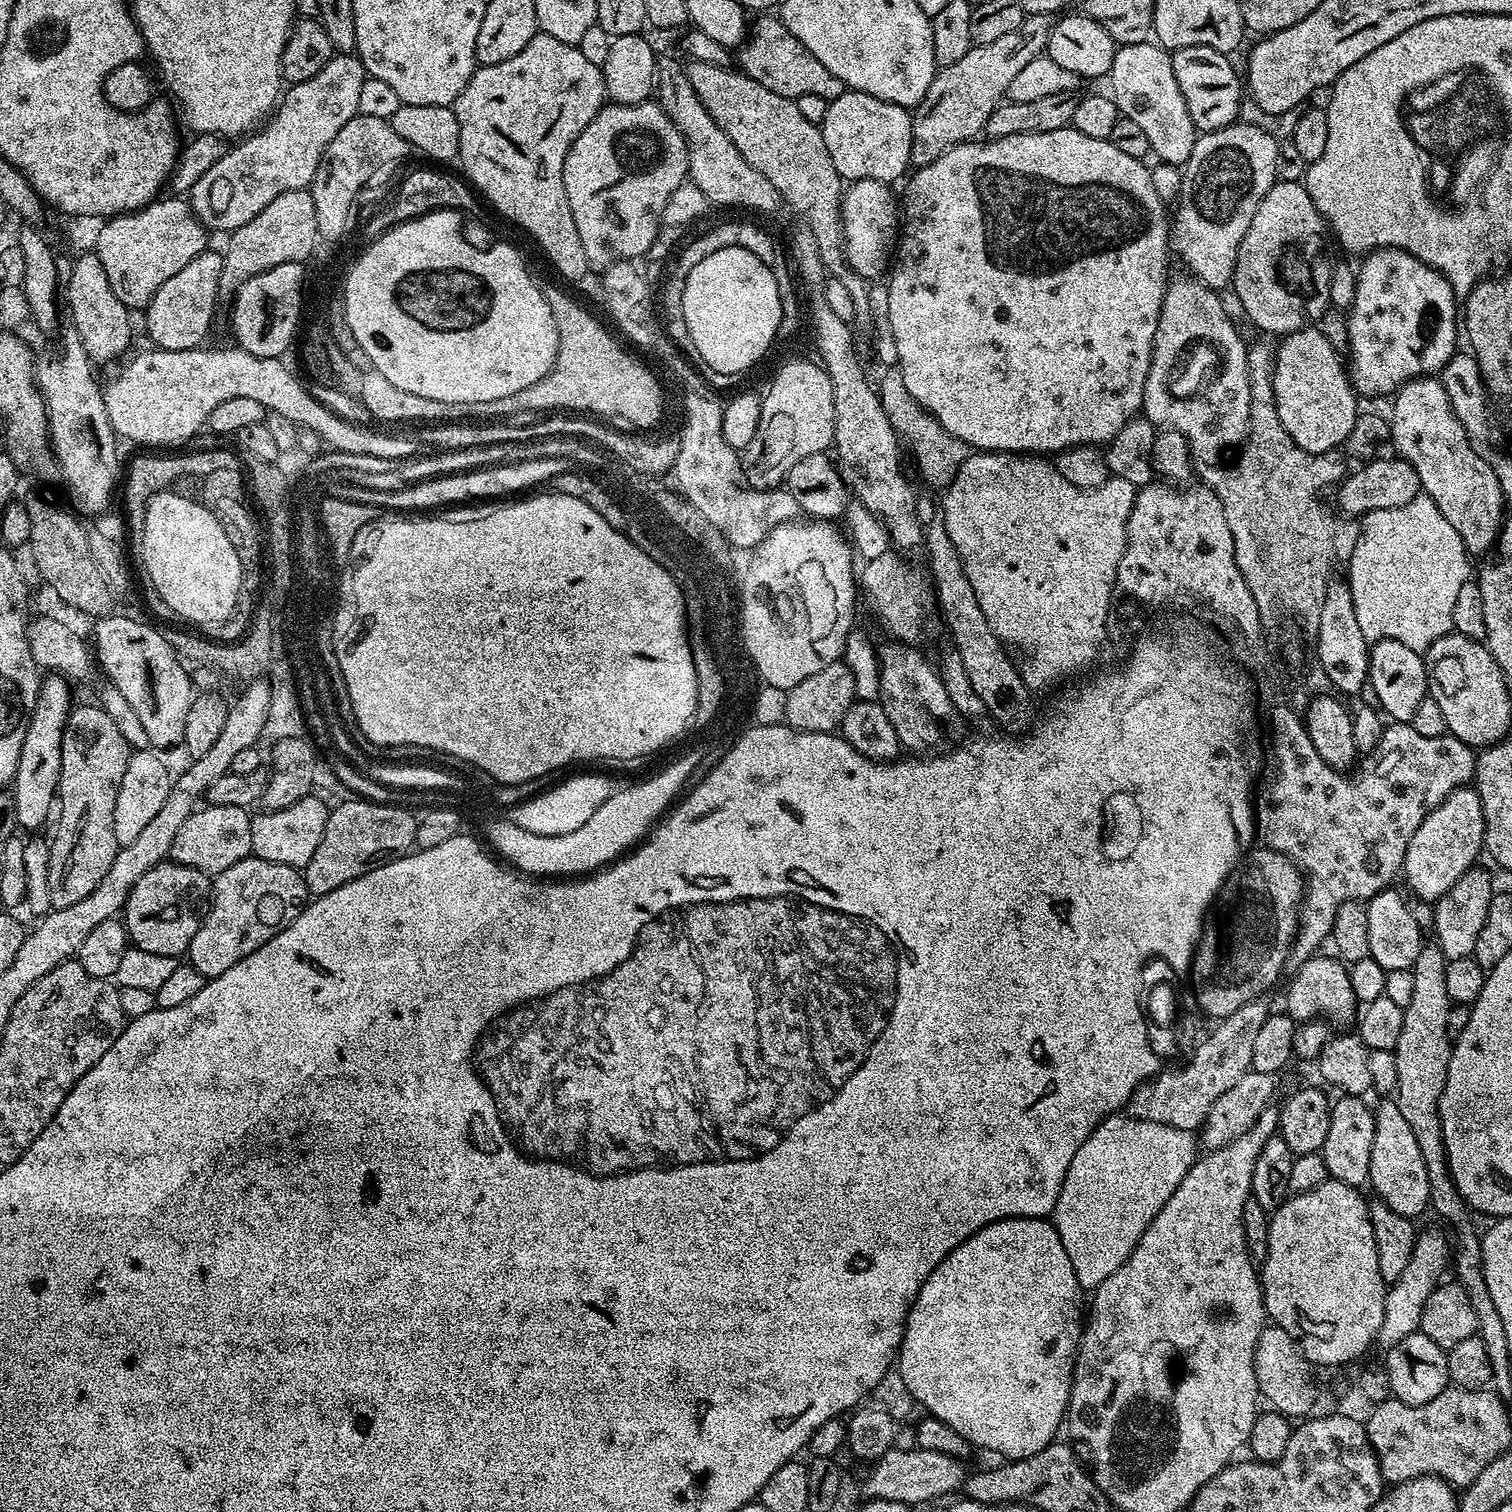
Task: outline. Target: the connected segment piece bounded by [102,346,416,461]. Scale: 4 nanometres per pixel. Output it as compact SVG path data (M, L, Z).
M201 346L190 351L162 348L151 350L152 352L140 352L133 360L125 359L119 365L121 368L117 370L116 377L109 384L105 383L102 388L106 414L117 437L124 439L125 436L136 444L176 444L192 437L200 428L202 430L210 411L219 403L231 398L249 398L257 401L265 411L273 415L289 418L292 424L314 430L320 434L323 443L333 451L401 461L416 456L415 443L409 435L386 434L368 426L352 425L336 416L306 390L284 364L283 359L258 358L248 351L242 351L239 346L231 347L224 350L208 350L208 347Z

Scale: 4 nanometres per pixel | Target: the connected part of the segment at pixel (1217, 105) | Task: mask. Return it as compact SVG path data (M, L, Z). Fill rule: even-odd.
M1186 46L1177 48L1171 53L1174 66L1174 78L1178 78L1178 86L1182 90L1182 98L1186 98L1186 110L1190 110L1190 118L1194 126L1201 132L1213 132L1233 123L1240 115L1242 99L1242 80L1236 77L1232 64L1225 53L1214 50L1210 46Z

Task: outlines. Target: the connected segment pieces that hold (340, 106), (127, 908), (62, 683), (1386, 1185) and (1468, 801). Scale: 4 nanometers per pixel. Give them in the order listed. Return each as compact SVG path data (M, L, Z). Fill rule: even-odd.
M336 54L314 78L291 85L279 97L267 123L256 130L261 132L245 135L237 148L229 147L202 178L194 182L190 193L192 213L205 229L213 233L234 233L246 226L250 218L262 214L278 194L308 188L334 134L358 115L358 93L365 78L364 63L359 56Z
M163 862L138 879L124 904L122 919L128 939L135 947L151 953L183 957L208 910L212 880L208 873L175 862Z
M48 674L40 681L32 716L26 726L26 739L22 741L22 754L18 758L16 779L10 785L14 798L16 823L23 828L40 828L49 820L58 800L60 771L62 770L62 738L68 713L74 707L69 681L59 674Z
M1388 1098L1385 1104L1376 1104L1374 1111L1374 1146L1370 1150L1370 1174L1368 1184L1373 1188L1375 1199L1386 1202L1390 1210L1397 1214L1419 1218L1430 1208L1432 1199L1432 1187L1430 1178L1426 1178L1426 1162L1422 1162L1422 1150L1418 1150L1418 1142L1414 1139L1414 1133L1403 1116L1402 1110L1398 1110L1395 1099Z
M1475 787L1455 788L1434 810L1426 814L1422 826L1414 830L1410 846L1406 846L1406 858L1402 869L1402 880L1408 883L1413 897L1435 902L1462 878L1482 856L1484 846L1484 815L1482 802Z

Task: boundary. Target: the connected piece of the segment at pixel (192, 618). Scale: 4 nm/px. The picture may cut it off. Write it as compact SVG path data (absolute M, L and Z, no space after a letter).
M171 490L159 492L144 511L144 531L139 533L140 556L148 571L148 580L159 600L166 602L171 615L181 616L192 624L215 626L230 616L234 610L235 595L242 582L242 566L226 530L210 509L199 499L191 500L188 494L180 495Z

